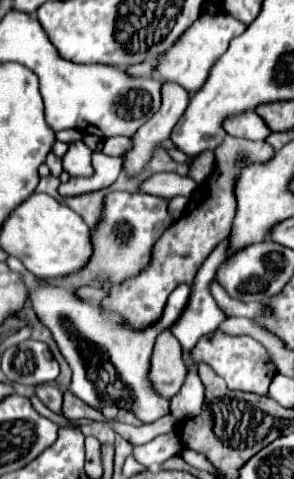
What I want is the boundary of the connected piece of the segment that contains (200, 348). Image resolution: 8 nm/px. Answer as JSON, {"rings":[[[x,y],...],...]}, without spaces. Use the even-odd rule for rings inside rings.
{"rings":[[[213,331],[213,333],[205,335],[195,345],[193,359],[195,359],[195,363],[205,361],[207,365],[211,365],[213,371],[225,379],[229,389],[249,391],[249,393],[257,393],[257,395],[267,395],[267,387],[277,373],[277,367],[271,361],[271,355],[259,341],[255,341],[251,337],[231,337],[231,335],[225,335],[223,331]]]}

